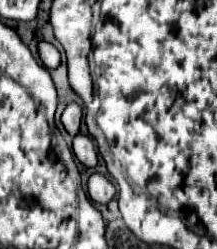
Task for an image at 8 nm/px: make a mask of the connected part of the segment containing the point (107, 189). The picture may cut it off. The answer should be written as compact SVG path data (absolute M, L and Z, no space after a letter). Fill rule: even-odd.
M91 174L89 182L87 182L87 192L93 202L107 204L115 196L115 186L103 174Z

